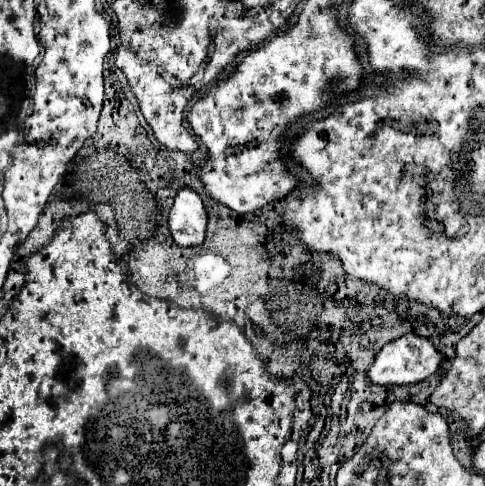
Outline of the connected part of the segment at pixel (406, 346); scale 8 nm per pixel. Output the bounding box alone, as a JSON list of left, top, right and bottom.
[366,334,442,386]

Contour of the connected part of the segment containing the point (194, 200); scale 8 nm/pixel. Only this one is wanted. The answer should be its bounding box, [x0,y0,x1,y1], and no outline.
[168,188,208,248]

